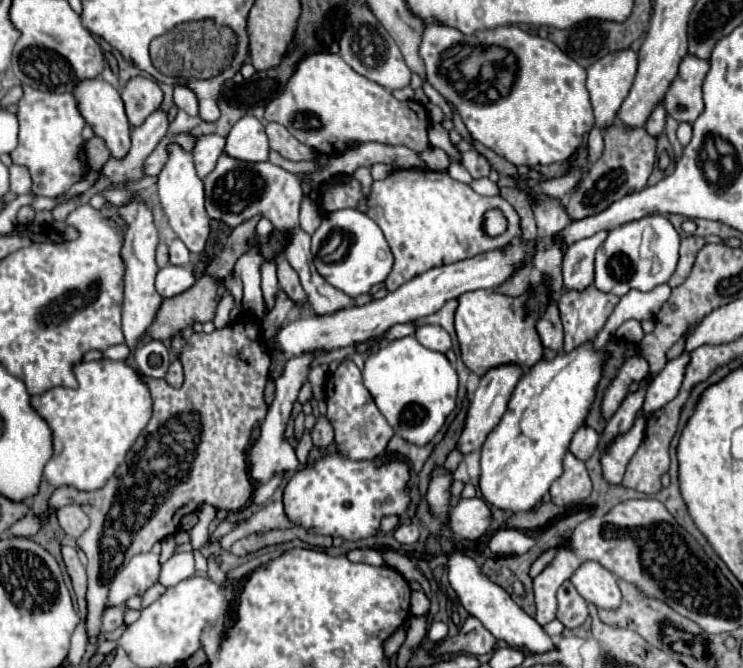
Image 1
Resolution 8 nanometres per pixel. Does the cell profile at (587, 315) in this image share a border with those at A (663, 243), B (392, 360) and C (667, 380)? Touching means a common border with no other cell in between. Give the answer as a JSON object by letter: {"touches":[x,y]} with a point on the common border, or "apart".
{"A":{"touches":[604,291]},"B":"apart","C":"apart"}

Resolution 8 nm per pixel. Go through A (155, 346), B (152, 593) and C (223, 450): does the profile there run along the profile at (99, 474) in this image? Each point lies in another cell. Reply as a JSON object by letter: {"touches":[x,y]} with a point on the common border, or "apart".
{"A":{"touches":[137,368]},"B":"apart","C":{"touches":[129,448]}}

